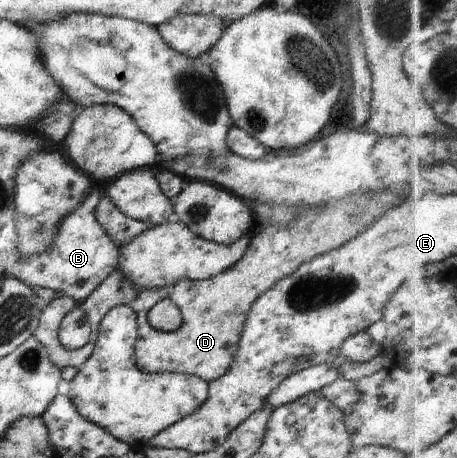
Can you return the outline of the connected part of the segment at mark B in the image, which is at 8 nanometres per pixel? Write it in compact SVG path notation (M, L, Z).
M94 184L93 190L81 204L61 221L56 239L47 252L26 259L20 258L20 275L17 279L30 287L41 286L52 289L55 293L63 292L66 297L71 297L78 303L99 288L117 268L119 258L119 247L95 218L95 209L102 196L102 187Z

